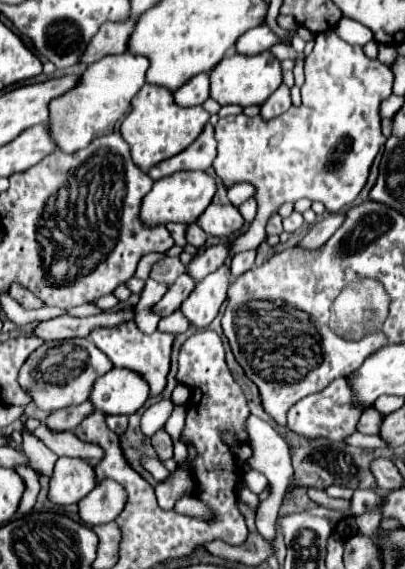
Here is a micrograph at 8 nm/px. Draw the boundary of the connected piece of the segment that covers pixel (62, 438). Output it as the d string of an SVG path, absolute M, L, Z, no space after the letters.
M43 424L33 430L33 434L49 446L57 456L77 456L77 458L91 458L97 462L103 456L103 450L99 446L93 446L89 442L81 442L73 432L49 432Z

